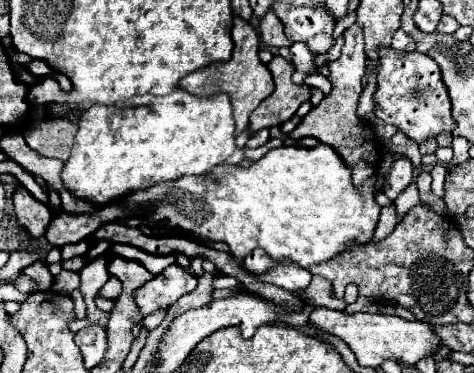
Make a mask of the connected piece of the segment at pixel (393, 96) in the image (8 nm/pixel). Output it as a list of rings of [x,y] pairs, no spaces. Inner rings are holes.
[[[379,48],[379,86],[375,92],[375,114],[387,124],[397,126],[415,142],[435,138],[439,132],[455,130],[451,116],[451,100],[443,86],[439,66],[433,58],[419,52],[397,52],[393,48]]]

